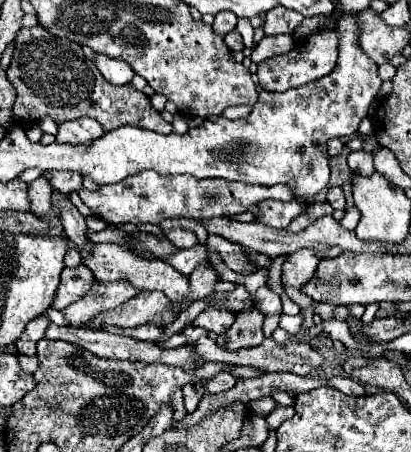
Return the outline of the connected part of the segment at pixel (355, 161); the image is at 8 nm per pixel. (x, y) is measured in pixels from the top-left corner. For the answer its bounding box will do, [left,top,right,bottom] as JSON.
[348,151,374,177]

